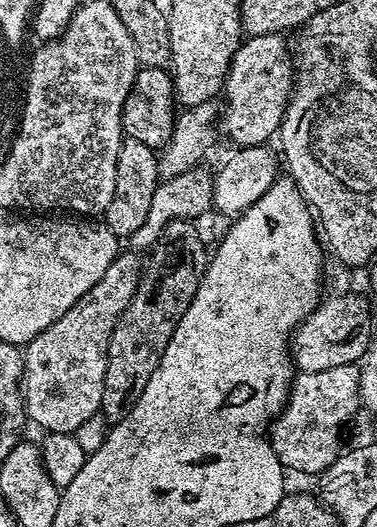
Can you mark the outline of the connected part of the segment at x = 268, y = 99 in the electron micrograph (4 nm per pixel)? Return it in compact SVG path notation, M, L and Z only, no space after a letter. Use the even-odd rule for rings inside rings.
M278 33L276 35L251 35L248 36L242 42L242 45L239 50L235 53L235 57L231 61L229 66L229 71L225 74L225 83L223 86L223 100L225 99L225 107L223 103L223 110L219 115L219 127L222 132L225 131L234 139L234 144L243 146L243 147L260 147L262 145L268 144L270 142L269 138L276 136L281 130L281 122L285 116L285 106L289 103L289 96L293 94L293 84L295 82L295 63L291 58L291 47L285 44L286 36L284 34Z

